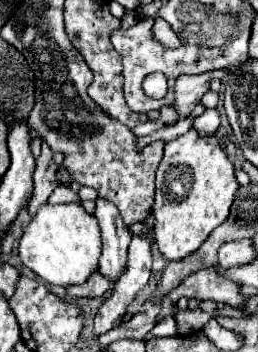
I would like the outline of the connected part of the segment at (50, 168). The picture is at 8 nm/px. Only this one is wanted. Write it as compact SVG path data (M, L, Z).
M42 144L42 156L36 160L36 170L34 170L34 192L32 198L28 200L28 214L36 216L38 208L46 204L48 196L56 188L56 170L58 166L52 162L52 150Z

